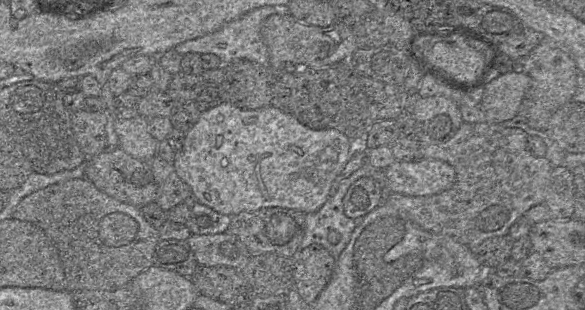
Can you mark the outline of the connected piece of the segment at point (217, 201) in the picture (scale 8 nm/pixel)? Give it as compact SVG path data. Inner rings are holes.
M223 102L202 111L198 121L185 134L173 167L186 183L192 200L219 214L236 216L267 208L284 208L305 214L318 211L328 200L331 186L349 161L356 144L335 129L313 130L292 115L271 105L260 109L240 109Z

